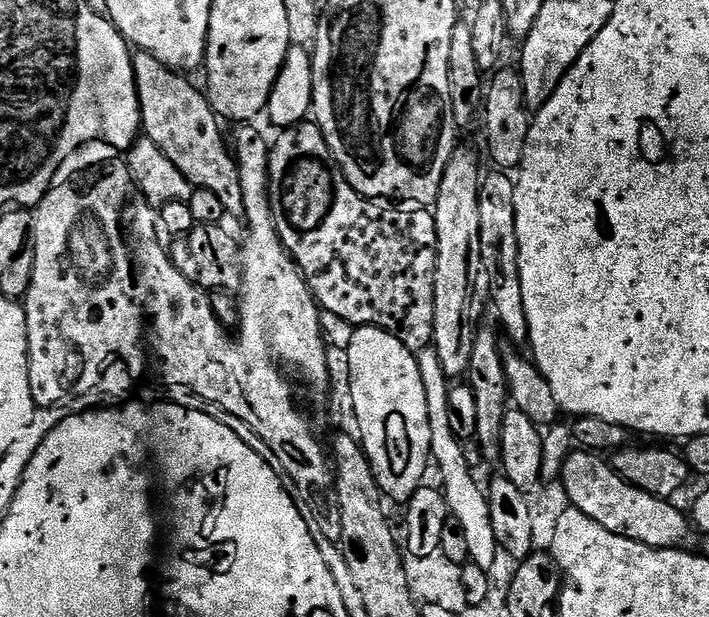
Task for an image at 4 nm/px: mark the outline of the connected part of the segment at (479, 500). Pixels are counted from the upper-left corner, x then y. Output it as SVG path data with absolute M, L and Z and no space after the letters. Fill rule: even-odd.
M429 346L418 352L420 362L420 373L426 390L426 402L430 414L430 434L432 435L431 459L440 467L440 476L444 479L442 491L444 501L448 503L448 511L451 519L460 523L464 531L463 547L468 548L471 563L492 570L496 564L496 543L494 525L491 521L491 506L489 504L489 493L476 481L472 468L468 465L468 456L464 453L465 445L454 434L454 426L450 426L450 398L448 390L450 377L444 373L442 362L435 347Z

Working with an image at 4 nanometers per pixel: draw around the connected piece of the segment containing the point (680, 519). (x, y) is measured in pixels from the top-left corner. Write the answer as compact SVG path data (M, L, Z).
M591 450L571 453L565 462L563 484L572 499L569 500L571 507L598 522L598 526L610 530L610 534L642 542L651 548L680 548L688 536L689 517L672 505L671 499L651 496L646 490L628 484L612 469L611 463L603 455Z

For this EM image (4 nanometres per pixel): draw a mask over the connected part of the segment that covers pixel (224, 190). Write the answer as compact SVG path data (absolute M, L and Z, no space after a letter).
M137 51L132 57L132 69L136 75L136 93L140 99L140 123L142 132L147 139L155 144L170 158L178 170L196 188L214 190L222 198L222 206L225 213L237 214L244 211L244 195L240 185L240 170L234 159L233 153L224 145L224 136L220 133L221 121L218 119L212 104L208 101L207 95L200 92L187 80L187 75L181 74L175 68L168 68L158 57L149 52Z

